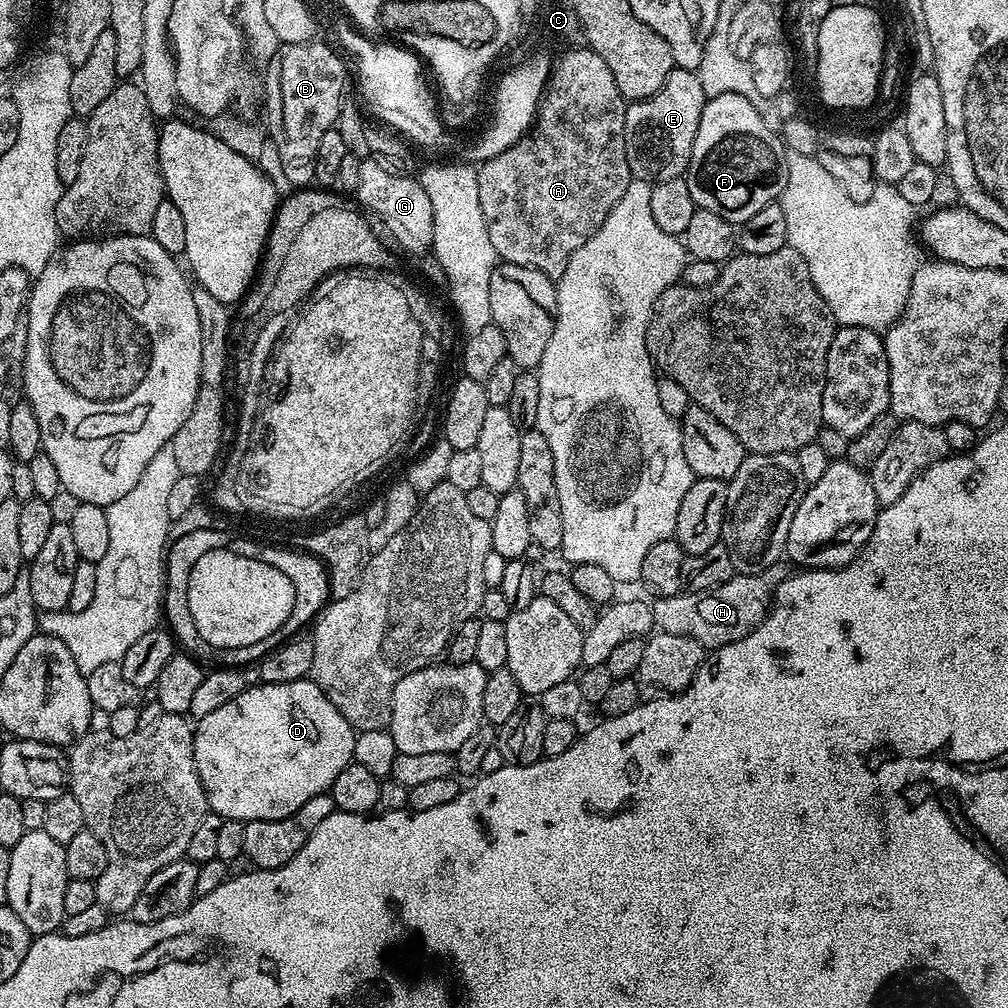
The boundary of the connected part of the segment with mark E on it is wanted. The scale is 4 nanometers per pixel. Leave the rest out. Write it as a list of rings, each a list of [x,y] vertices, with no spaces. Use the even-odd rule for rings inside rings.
[[[673,67],[662,90],[650,98],[628,104],[624,137],[626,158],[635,179],[653,185],[681,179],[687,173],[690,154],[694,150],[694,134],[698,134],[705,99],[697,73]]]

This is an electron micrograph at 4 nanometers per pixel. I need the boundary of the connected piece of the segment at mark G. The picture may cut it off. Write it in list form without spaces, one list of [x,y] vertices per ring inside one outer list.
[[[361,159],[354,196],[355,199],[360,199],[359,207],[365,213],[373,217],[376,215],[384,223],[385,230],[396,239],[397,249],[405,248],[408,252],[420,252],[419,254],[427,253],[431,249],[434,238],[434,210],[430,208],[429,195],[426,190],[422,190],[415,175],[390,174],[382,170],[376,160]]]

